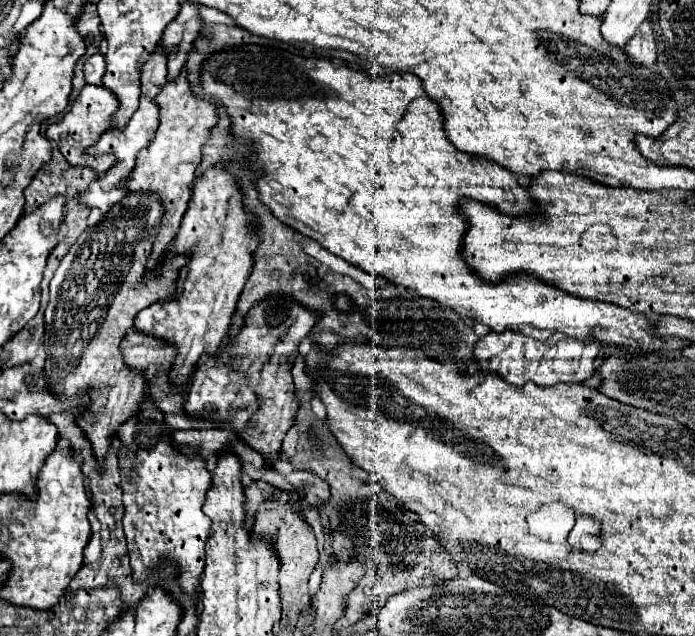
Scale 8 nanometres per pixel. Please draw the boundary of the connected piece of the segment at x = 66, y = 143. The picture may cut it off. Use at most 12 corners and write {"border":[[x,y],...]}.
{"border":[[86,84],[72,110],[48,128],[48,138],[72,166],[104,174],[86,148],[112,126],[120,100]]}

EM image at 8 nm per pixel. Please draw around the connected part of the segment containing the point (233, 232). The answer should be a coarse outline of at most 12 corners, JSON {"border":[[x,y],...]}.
{"border":[[226,162],[194,182],[174,296],[136,316],[186,388],[230,328],[260,246]]}

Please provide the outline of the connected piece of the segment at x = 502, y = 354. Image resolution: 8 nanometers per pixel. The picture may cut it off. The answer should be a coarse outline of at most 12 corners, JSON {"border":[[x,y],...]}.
{"border":[[522,332],[478,340],[480,372],[508,384],[584,382],[596,340],[538,342]]}

